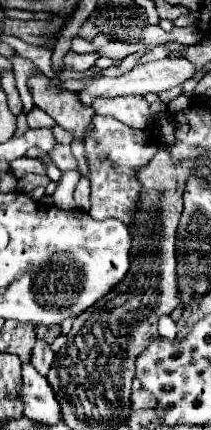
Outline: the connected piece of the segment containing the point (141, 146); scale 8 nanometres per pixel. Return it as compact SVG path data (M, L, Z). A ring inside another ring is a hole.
M95 116L93 118L93 132L85 144L85 156L91 164L91 210L89 214L95 220L117 218L125 224L131 224L133 206L141 192L141 184L135 178L137 168L145 166L147 160L155 156L157 140L153 138L153 148L145 148L145 140L149 140L147 132L133 130L115 118L109 116Z

